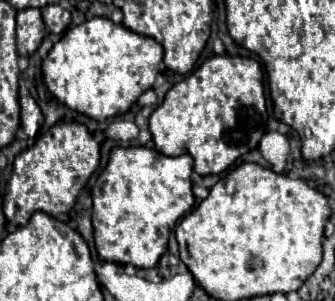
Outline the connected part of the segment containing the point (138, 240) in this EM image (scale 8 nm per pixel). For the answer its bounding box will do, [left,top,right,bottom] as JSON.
[91,146,195,268]

